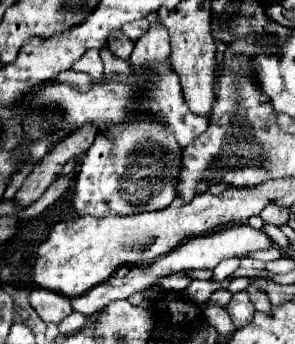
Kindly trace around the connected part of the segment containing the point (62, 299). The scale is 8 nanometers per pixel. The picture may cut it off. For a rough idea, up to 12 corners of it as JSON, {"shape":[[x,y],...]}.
{"shape":[[33,289],[29,301],[45,323],[73,313],[71,301],[55,291]]}

